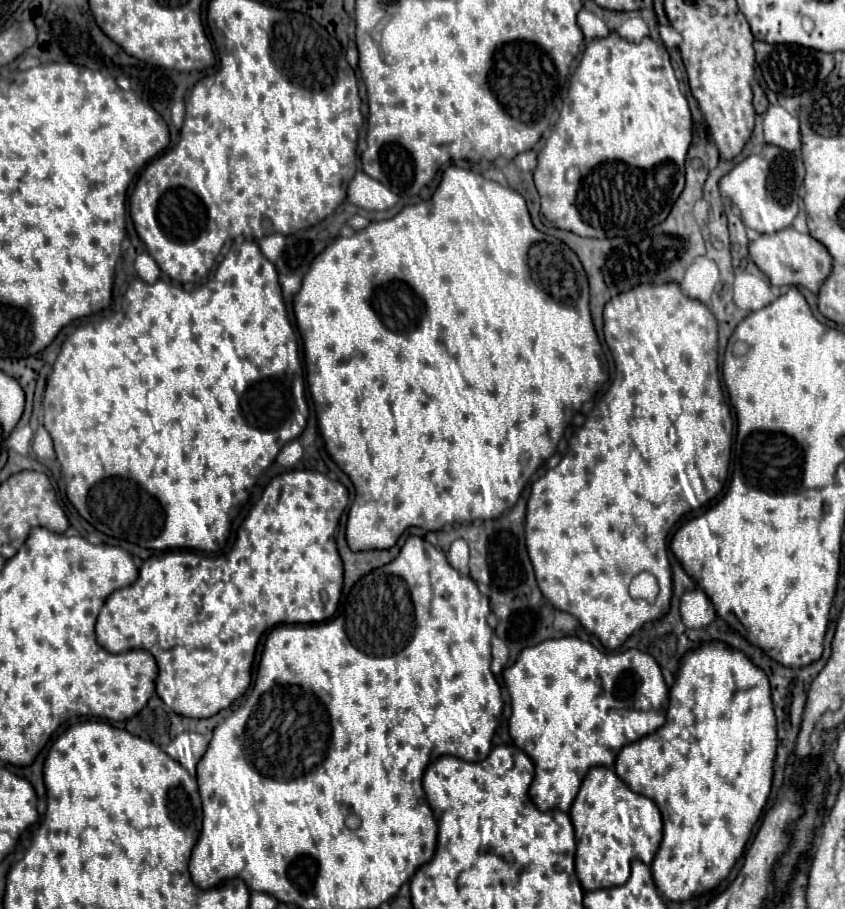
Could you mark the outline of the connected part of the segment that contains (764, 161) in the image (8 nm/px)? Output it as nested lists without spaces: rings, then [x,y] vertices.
[[[765,145],[761,153],[749,155],[739,165],[735,165],[725,179],[721,179],[721,195],[729,197],[733,205],[741,211],[741,219],[747,227],[757,233],[777,233],[791,227],[799,213],[799,187],[803,183],[803,167],[797,157],[785,149]]]

